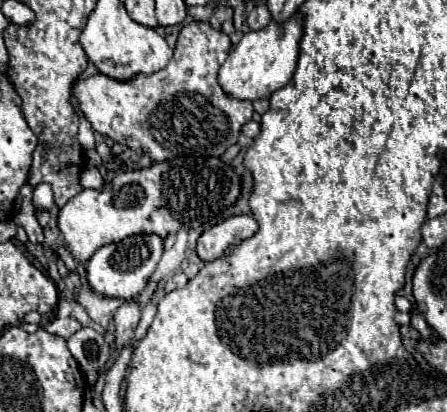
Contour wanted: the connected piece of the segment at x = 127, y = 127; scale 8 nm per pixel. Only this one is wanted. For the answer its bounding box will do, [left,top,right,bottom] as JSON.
[73,20,253,162]

